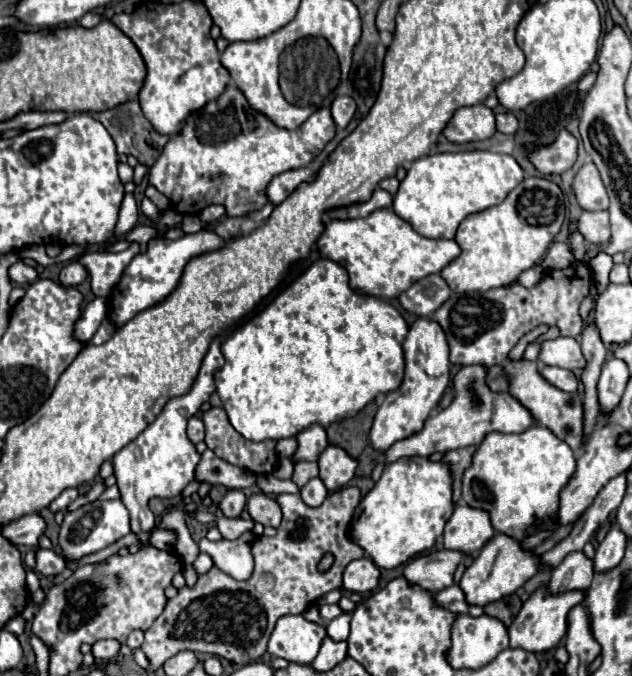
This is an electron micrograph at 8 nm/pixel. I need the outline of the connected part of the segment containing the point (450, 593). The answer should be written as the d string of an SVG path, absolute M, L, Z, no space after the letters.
M456 584L440 590L438 594L434 594L432 596L432 602L436 606L446 608L446 610L456 612L456 614L470 614L470 616L482 616L484 614L484 608L482 606L468 606L466 604L464 594L462 594L462 590Z

